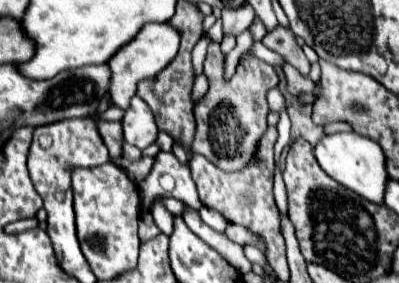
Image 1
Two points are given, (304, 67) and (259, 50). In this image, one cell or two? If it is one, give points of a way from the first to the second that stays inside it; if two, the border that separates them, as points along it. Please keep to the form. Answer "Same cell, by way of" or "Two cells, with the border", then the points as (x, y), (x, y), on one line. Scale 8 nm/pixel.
Two cells, with the border (262, 41), (262, 44), (264, 44), (266, 48), (273, 50), (273, 53), (278, 53), (279, 57), (282, 57), (285, 60), (285, 63)

